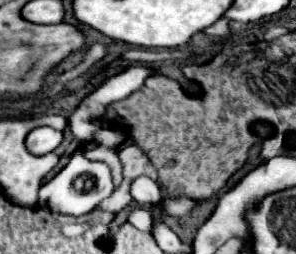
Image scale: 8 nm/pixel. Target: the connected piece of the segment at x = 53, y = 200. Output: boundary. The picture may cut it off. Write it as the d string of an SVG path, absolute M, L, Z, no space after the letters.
M77 150L69 164L53 176L49 182L45 182L39 190L39 206L47 206L53 212L69 214L69 216L83 216L89 210L93 210L103 198L107 198L113 192L113 178L111 168L103 162L89 162L83 158L83 150Z

